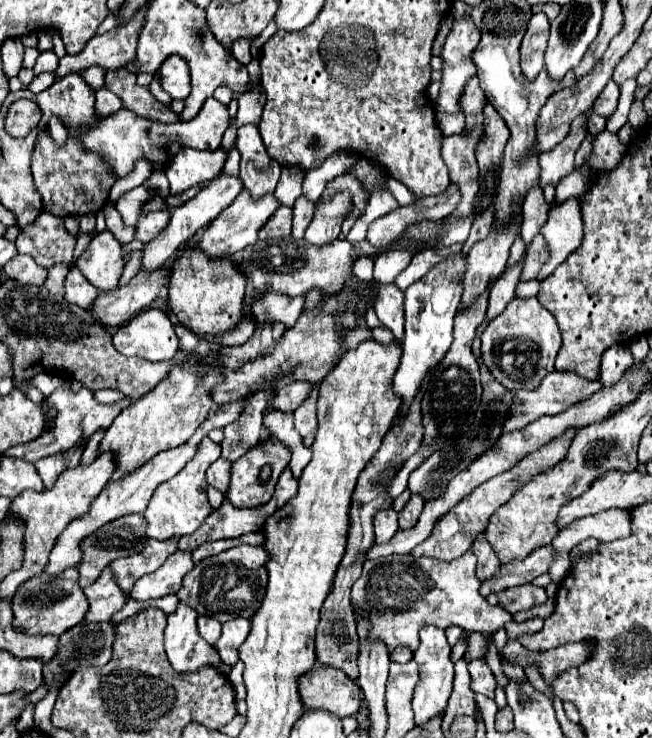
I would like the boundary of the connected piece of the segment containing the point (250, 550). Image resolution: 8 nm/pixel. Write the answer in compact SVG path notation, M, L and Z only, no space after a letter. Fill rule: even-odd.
M240 545L240 547L232 547L224 553L212 555L200 563L194 565L192 571L188 571L188 575L184 575L184 583L178 591L178 599L186 605L190 605L192 609L198 611L198 615L212 615L214 619L218 619L220 623L234 619L234 617L246 617L250 619L256 609L258 609L258 599L262 601L264 591L266 591L266 569L264 563L268 561L268 555L262 547L252 547L252 545ZM194 581L196 581L196 593L194 593ZM238 581L246 581L250 583L252 589L252 599L226 599L228 591L232 587L238 585ZM210 599L212 599L212 611L210 611Z

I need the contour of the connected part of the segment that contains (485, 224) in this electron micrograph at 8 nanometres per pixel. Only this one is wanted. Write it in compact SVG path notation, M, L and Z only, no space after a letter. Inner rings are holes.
M487 209L481 215L477 216L472 225L470 234L463 245L462 252L464 255L468 254L473 245L470 242L477 242L484 239L490 232L492 224L494 222L495 209ZM475 231L477 233L477 239L475 239Z

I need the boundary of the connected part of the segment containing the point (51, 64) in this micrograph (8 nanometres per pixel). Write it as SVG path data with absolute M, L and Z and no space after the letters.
M42 51L36 65L34 65L34 73L46 73L46 71L56 71L56 55L54 51Z

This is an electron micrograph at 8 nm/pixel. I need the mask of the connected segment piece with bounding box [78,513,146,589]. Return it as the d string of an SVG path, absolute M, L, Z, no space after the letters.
M132 513L132 515L124 515L104 527L100 527L98 531L94 531L92 535L88 535L88 539L84 539L82 543L82 563L78 565L78 571L80 571L80 587L88 587L92 585L100 571L110 565L114 559L120 559L120 557L130 557L130 555L136 555L144 549L144 543L146 543L146 527L144 527L144 515L140 513Z

